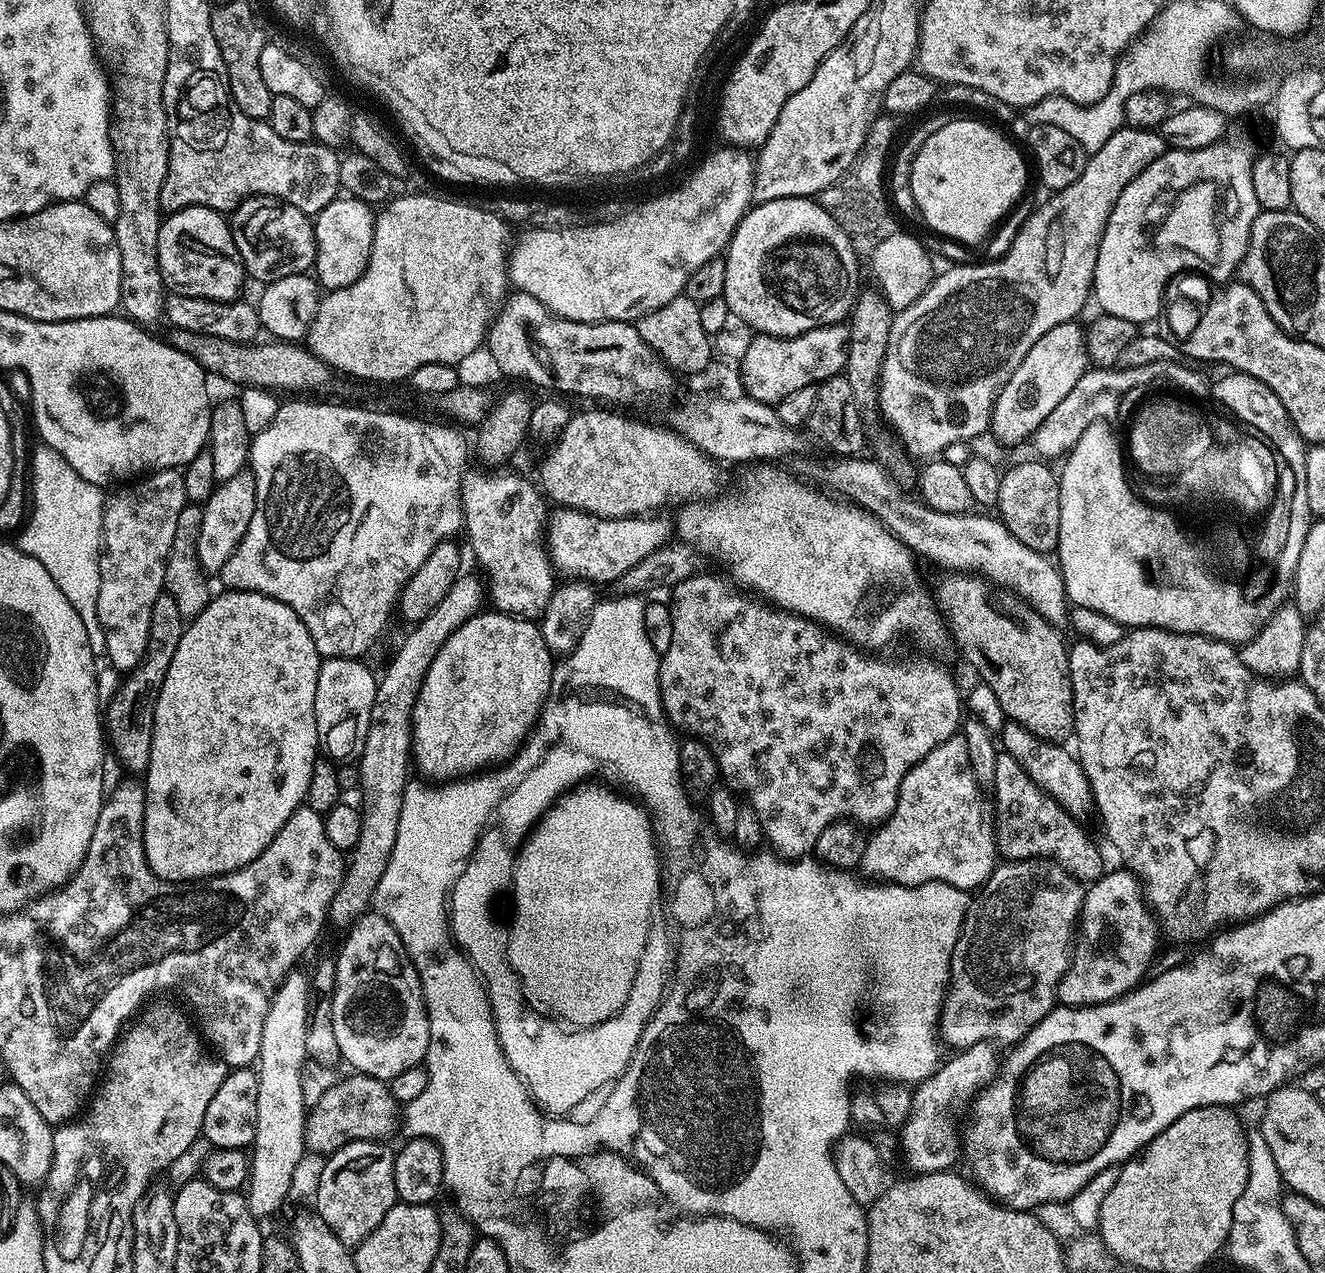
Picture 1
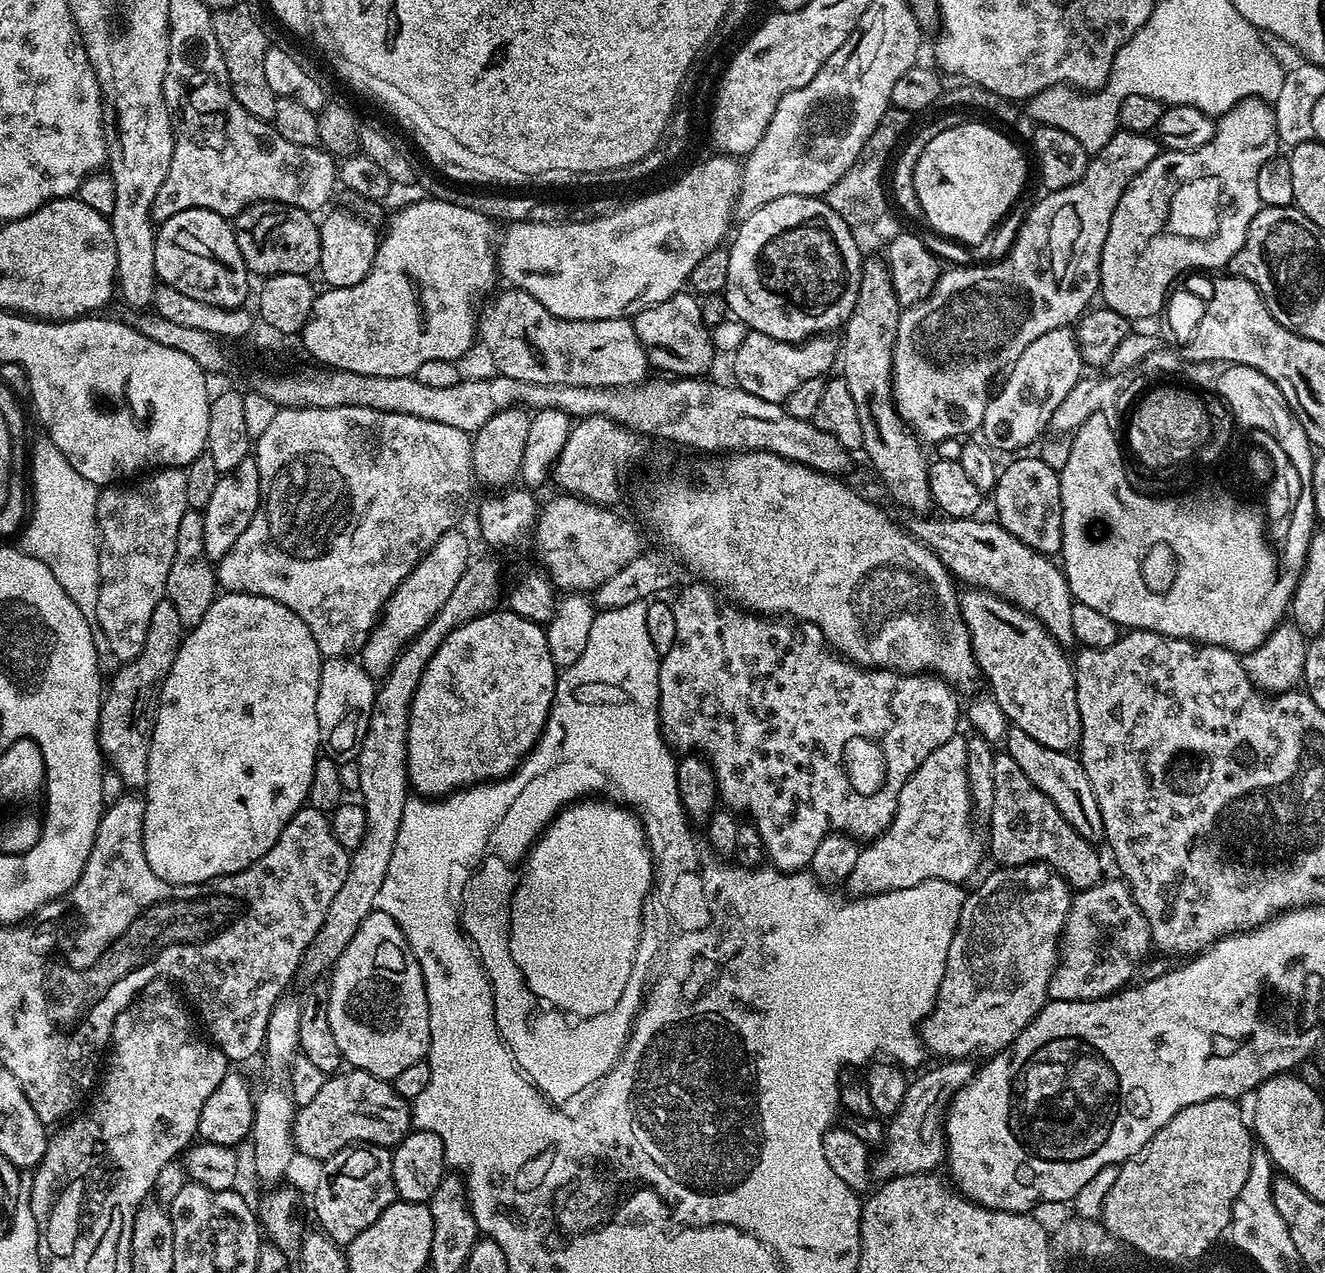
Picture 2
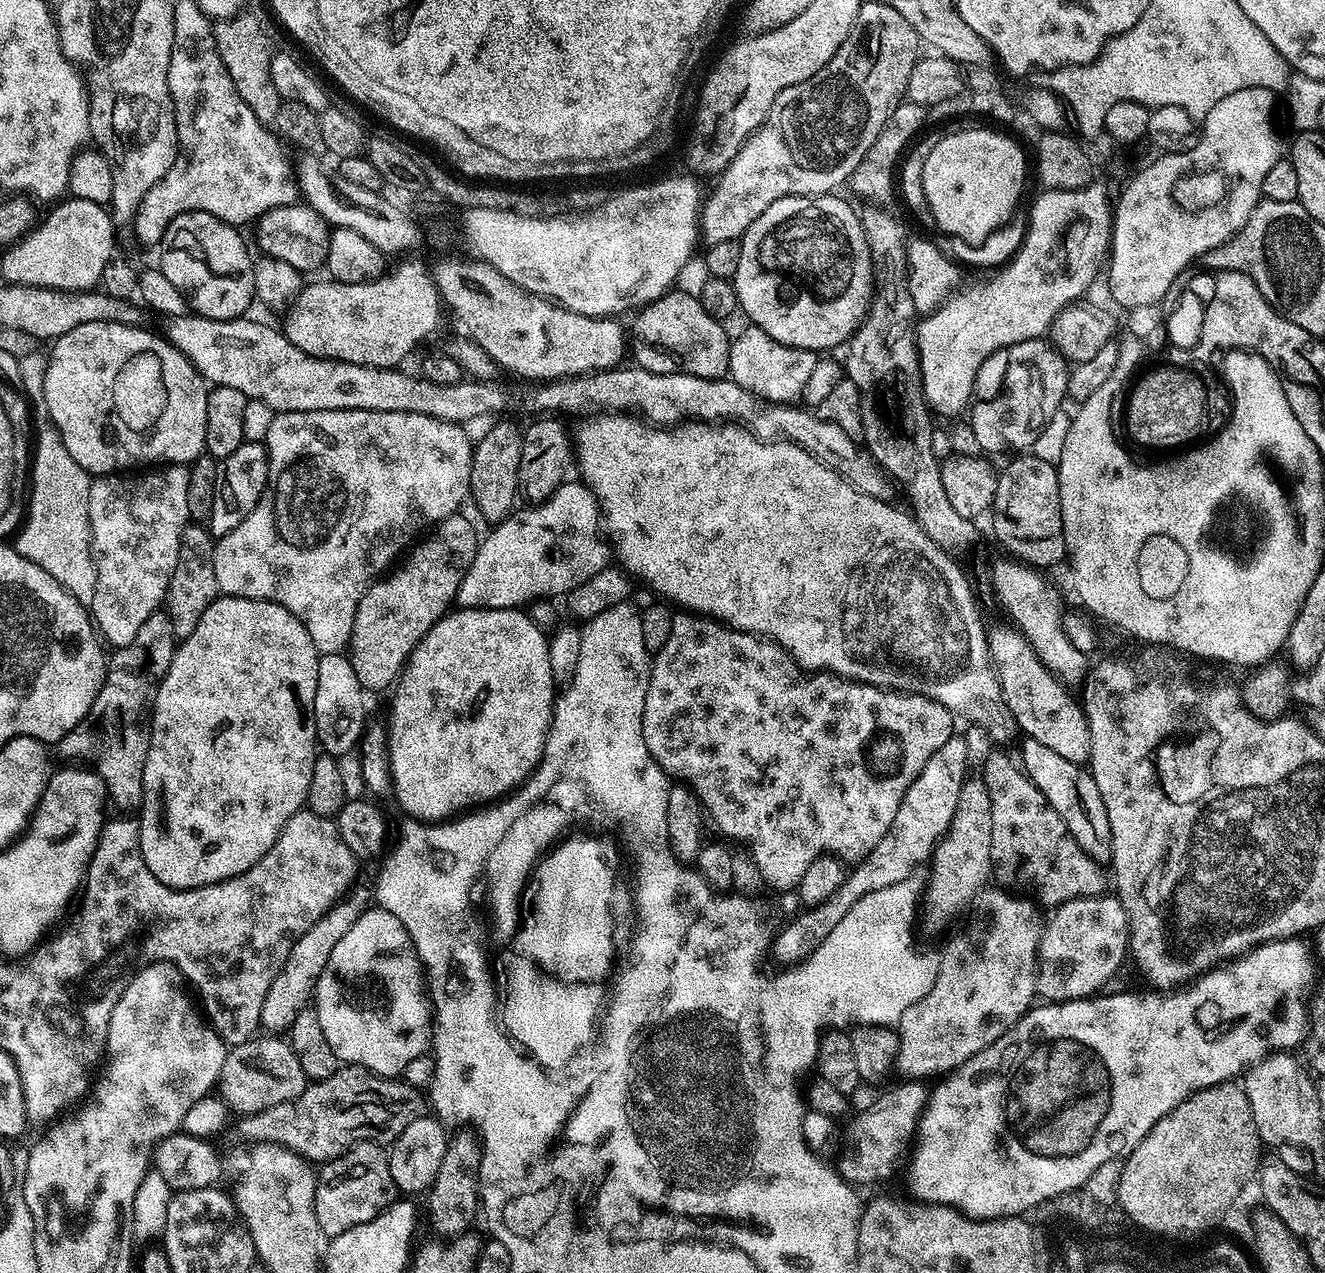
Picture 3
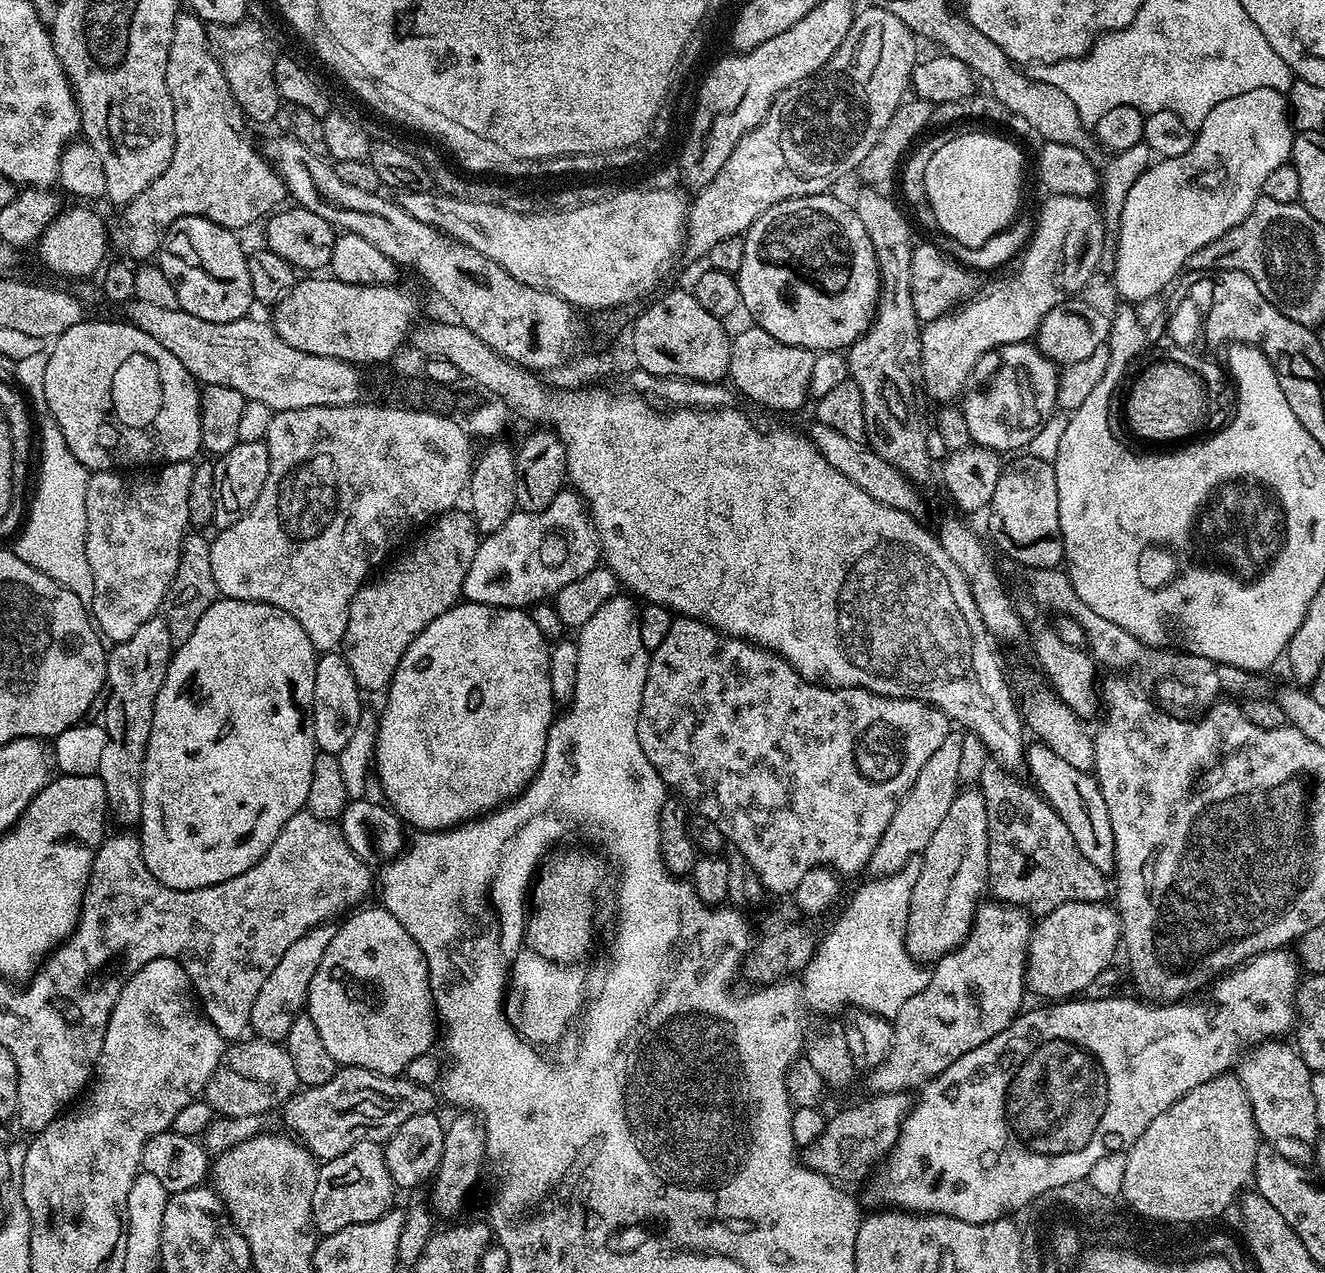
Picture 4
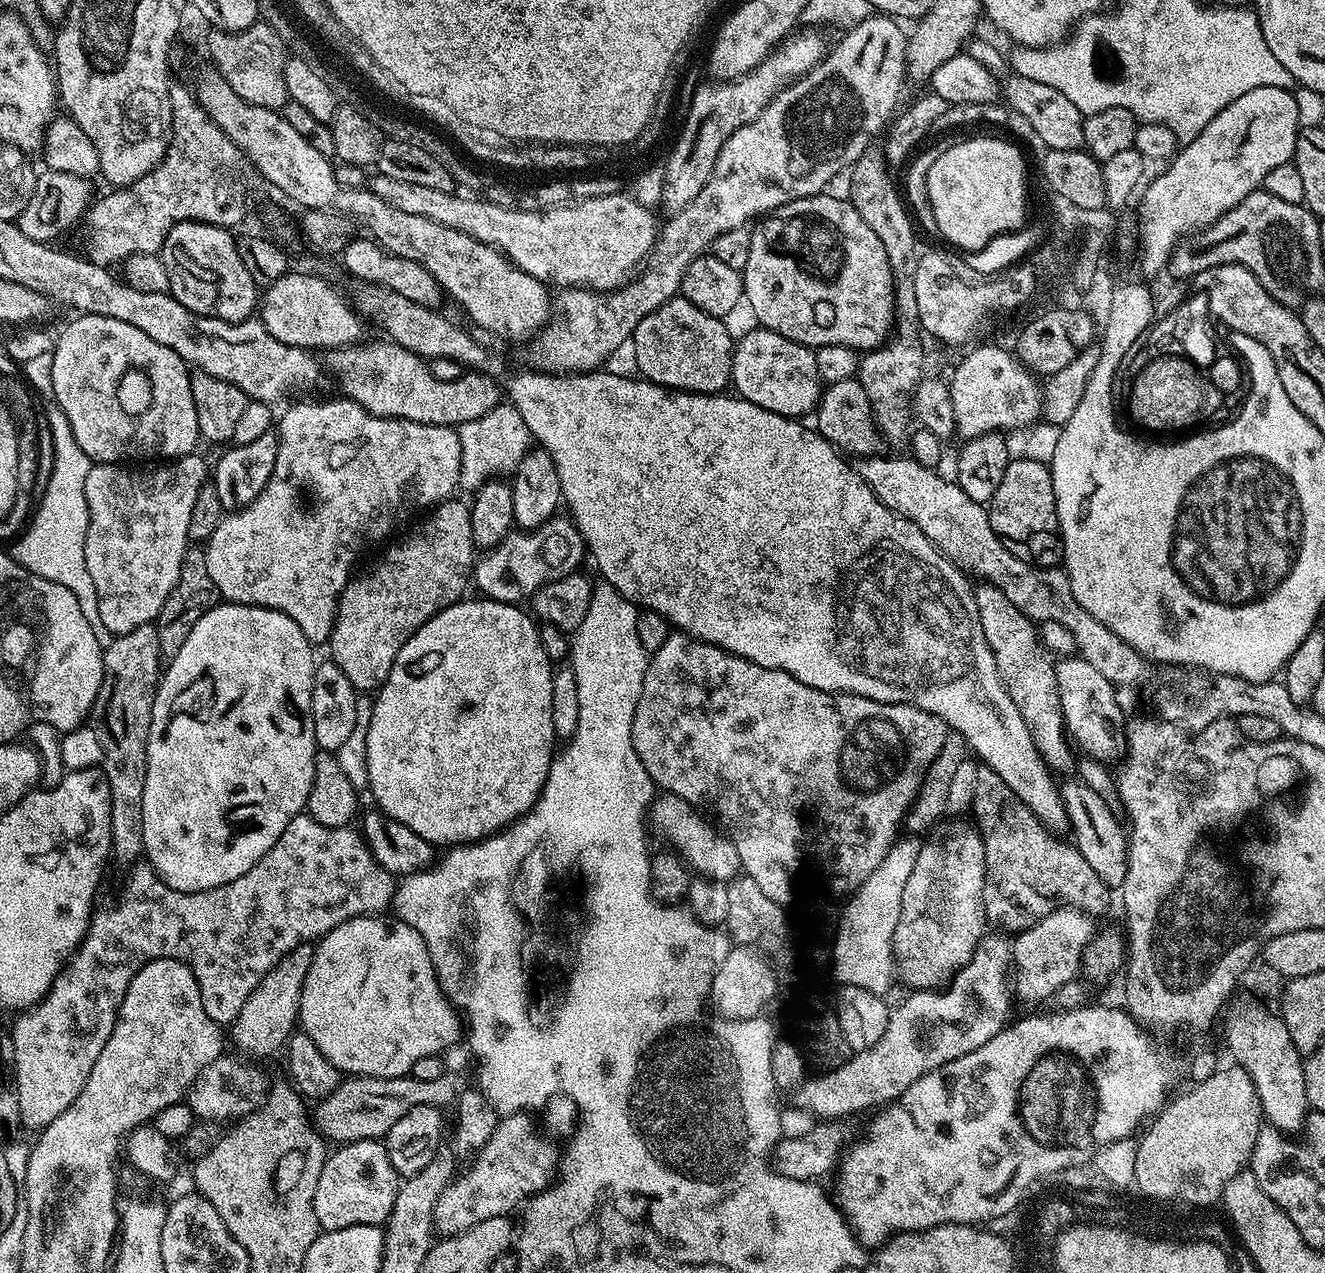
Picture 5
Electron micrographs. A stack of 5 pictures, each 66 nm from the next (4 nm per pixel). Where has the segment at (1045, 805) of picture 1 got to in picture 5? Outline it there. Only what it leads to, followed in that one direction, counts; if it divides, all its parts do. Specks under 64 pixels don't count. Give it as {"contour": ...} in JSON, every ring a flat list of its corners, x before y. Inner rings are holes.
{"contour":[[980,766,977,776,970,816,976,831,984,838,987,923,997,924,1000,927,997,929,1005,933,1019,934,1059,908,1077,908,1079,912,1099,918,1108,908,1110,889,1094,874,1086,858,1082,858,1071,843,1063,844,1059,835,1044,828,1030,806,1026,806,994,770]]}

